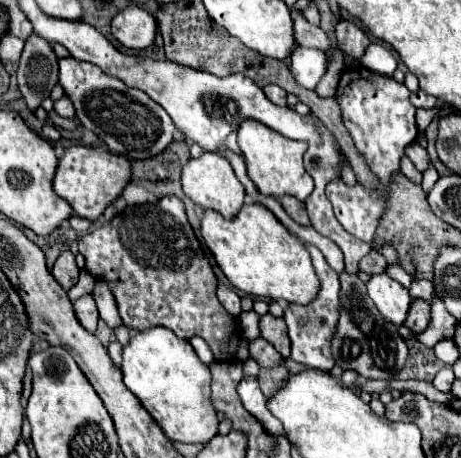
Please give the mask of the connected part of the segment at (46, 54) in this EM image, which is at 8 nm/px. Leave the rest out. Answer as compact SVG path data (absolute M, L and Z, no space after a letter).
M32 33L32 37L26 39L16 73L22 97L28 109L34 111L42 99L50 97L52 87L58 83L58 57L52 45Z

